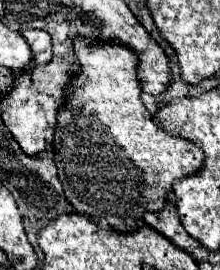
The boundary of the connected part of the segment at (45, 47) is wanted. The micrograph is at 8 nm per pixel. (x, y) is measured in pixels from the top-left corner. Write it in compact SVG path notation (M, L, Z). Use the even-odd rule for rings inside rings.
M26 29L26 31L20 31L20 33L28 41L28 45L32 47L34 65L44 65L52 59L52 39L50 39L50 35L46 35L46 31Z

